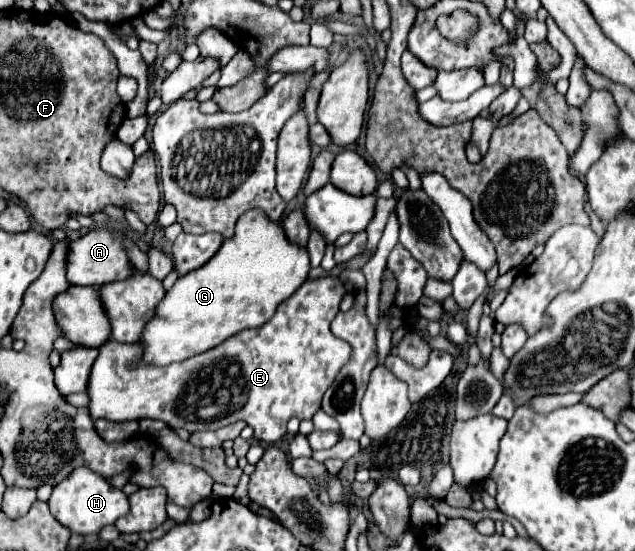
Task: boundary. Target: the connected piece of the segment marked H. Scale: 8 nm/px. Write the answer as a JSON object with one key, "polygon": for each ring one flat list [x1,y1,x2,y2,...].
{"polygon":[[76,467,72,475,62,479,62,483,54,487,48,505,50,513,62,525,80,535,96,535,104,525,112,525,120,515,126,515,130,511,128,495,122,489,110,485,106,477,90,471,88,467]]}

